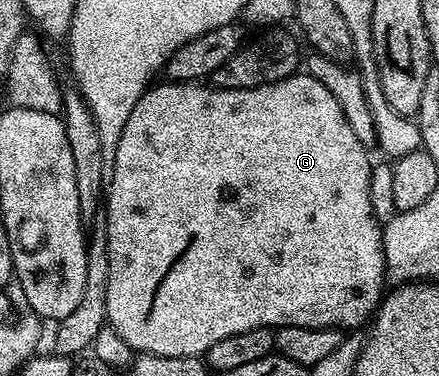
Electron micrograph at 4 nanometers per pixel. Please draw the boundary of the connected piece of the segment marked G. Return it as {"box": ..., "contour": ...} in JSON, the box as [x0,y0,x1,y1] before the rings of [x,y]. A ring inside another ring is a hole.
{"box":[103,71,387,357],"contour":[[[298,71],[270,85],[250,89],[222,89],[209,83],[154,84],[135,103],[115,159],[107,177],[107,192],[103,197],[103,216],[107,231],[109,278],[107,279],[107,325],[138,354],[199,357],[208,354],[219,339],[231,339],[252,329],[268,329],[283,325],[308,329],[357,331],[377,312],[387,289],[385,253],[381,242],[382,222],[371,211],[370,150],[351,131],[339,99],[308,72]]]}

